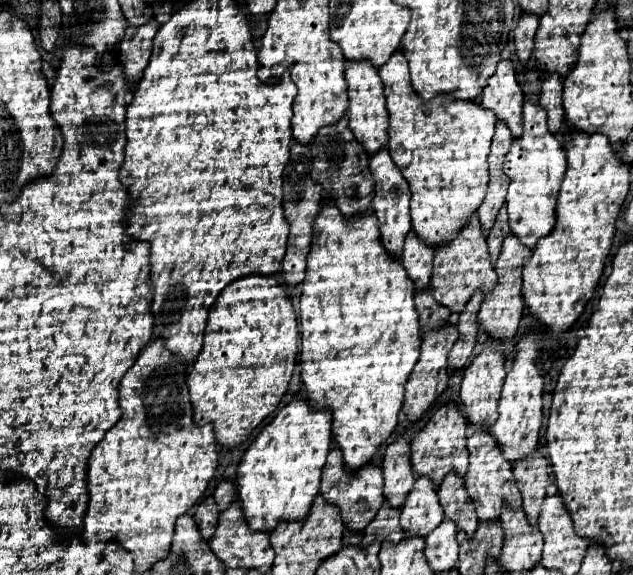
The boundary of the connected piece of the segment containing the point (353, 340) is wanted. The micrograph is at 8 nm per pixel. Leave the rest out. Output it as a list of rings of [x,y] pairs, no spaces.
[[[325,199],[313,221],[313,243],[299,305],[301,381],[313,407],[329,407],[333,411],[333,437],[343,451],[349,471],[371,461],[377,447],[397,425],[397,415],[403,405],[403,385],[419,359],[421,347],[421,327],[413,295],[413,281],[409,281],[401,259],[389,255],[381,245],[375,213],[357,213],[349,219],[341,215],[333,199]]]

